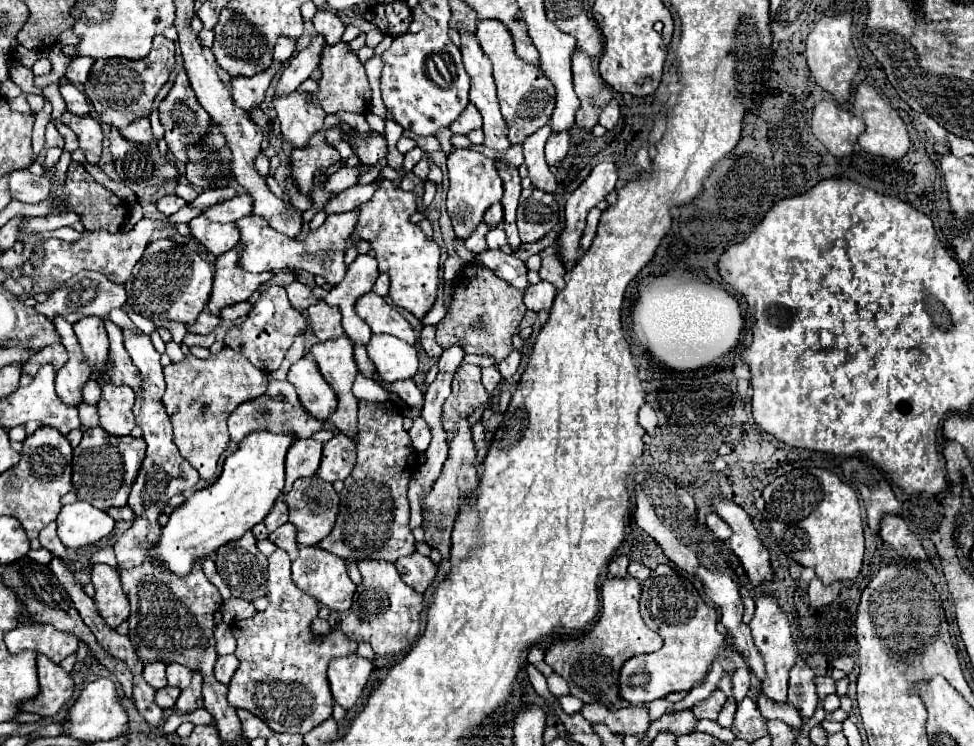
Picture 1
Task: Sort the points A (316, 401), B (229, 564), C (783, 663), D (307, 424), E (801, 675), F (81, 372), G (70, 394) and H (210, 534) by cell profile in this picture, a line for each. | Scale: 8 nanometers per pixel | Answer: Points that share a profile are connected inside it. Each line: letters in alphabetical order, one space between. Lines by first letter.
A
B
C
D
E
F G
H

